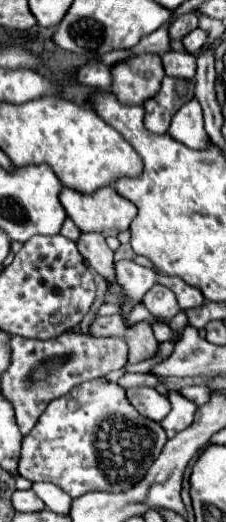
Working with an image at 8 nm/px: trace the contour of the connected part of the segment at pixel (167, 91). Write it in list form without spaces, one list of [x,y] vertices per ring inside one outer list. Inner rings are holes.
[[[163,78],[161,90],[149,98],[145,106],[145,128],[153,134],[165,134],[173,114],[189,100],[193,100],[195,82],[185,78]]]

